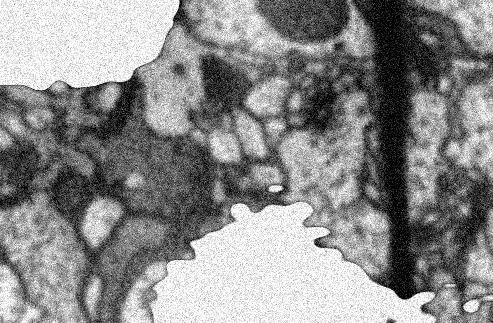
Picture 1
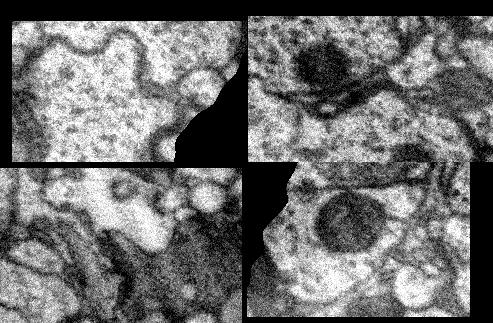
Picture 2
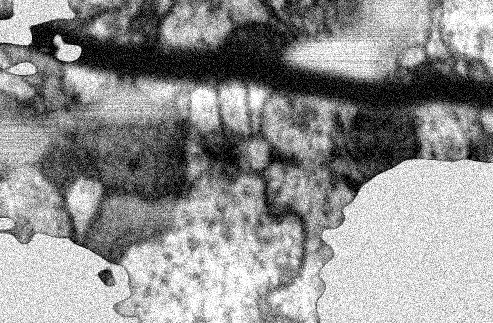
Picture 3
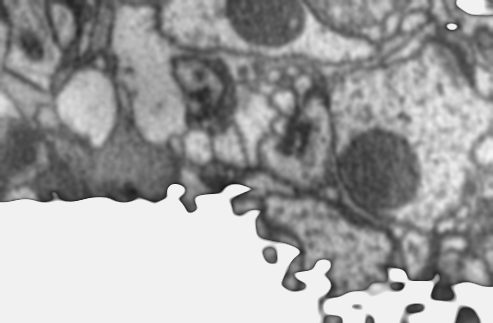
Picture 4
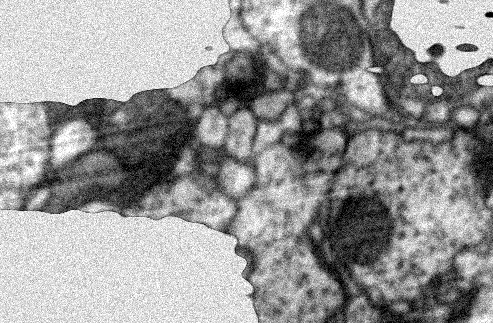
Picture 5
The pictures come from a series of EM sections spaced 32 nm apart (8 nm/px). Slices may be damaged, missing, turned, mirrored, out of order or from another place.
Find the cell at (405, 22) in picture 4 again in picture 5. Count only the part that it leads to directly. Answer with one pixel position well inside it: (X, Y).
(466, 118)

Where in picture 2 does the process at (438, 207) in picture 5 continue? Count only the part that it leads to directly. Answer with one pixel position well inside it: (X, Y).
(308, 21)

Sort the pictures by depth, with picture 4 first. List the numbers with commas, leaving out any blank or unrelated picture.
4, 3, 5, 1, 2

